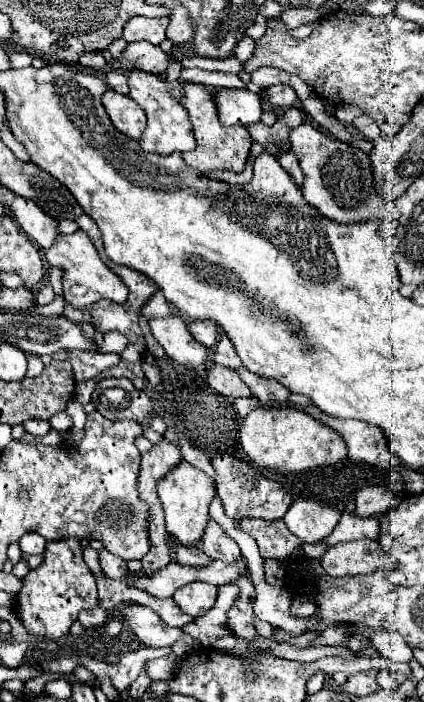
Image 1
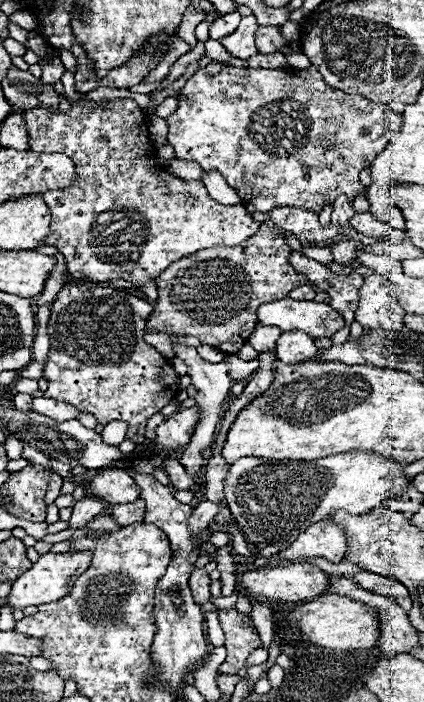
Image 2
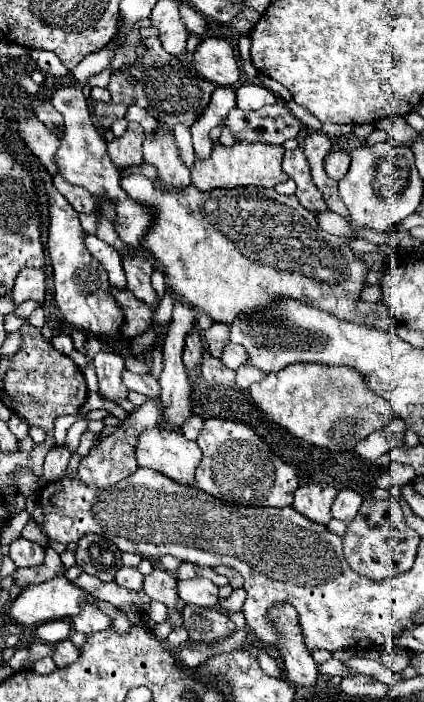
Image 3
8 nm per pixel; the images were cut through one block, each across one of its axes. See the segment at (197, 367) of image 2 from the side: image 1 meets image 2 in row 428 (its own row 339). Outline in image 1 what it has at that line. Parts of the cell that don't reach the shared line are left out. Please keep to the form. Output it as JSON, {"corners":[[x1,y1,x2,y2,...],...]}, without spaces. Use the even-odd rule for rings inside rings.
{"corners":[[196,320,196,322,190,322,188,324,188,330,190,334,206,348,212,348,216,346,218,342,218,326,210,320]]}

